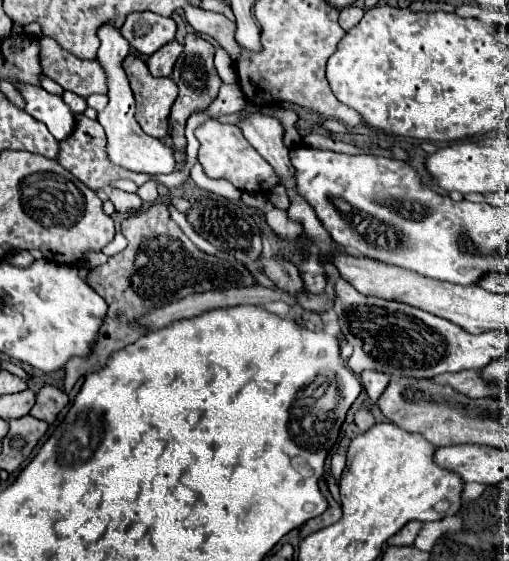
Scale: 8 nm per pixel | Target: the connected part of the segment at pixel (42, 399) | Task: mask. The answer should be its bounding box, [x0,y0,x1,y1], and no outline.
[30,385,68,423]

